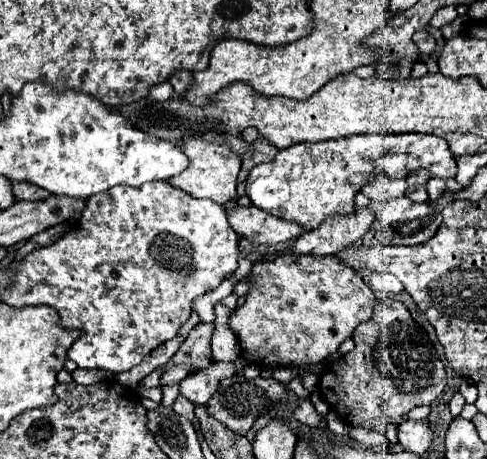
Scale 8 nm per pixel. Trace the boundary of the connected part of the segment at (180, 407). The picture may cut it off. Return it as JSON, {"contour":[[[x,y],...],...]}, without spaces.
{"contour":[[[181,394],[176,398],[176,401],[173,404],[173,409],[177,414],[188,419],[191,423],[194,423],[194,425],[198,423],[194,413],[194,405]]]}

